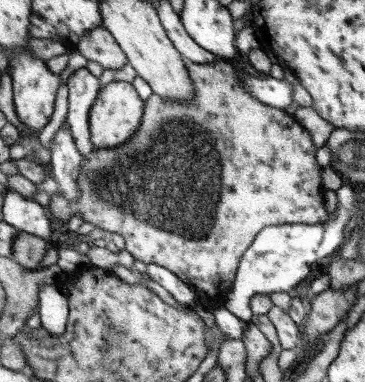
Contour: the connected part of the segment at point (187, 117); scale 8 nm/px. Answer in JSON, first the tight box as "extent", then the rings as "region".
{"extent":[49,58,327,310],"region":[[[219,58],[213,64],[189,64],[187,62],[187,72],[189,78],[193,82],[195,88],[195,98],[191,104],[183,106],[171,100],[163,100],[161,96],[149,96],[145,100],[145,108],[143,108],[143,118],[141,124],[137,128],[137,134],[125,142],[121,148],[111,148],[111,150],[93,150],[93,154],[83,160],[83,168],[85,174],[81,174],[77,178],[79,188],[81,188],[81,196],[75,204],[67,202],[59,192],[57,196],[53,196],[49,210],[55,218],[67,220],[69,214],[73,216],[75,212],[83,214],[83,220],[93,222],[97,226],[99,234],[107,234],[107,232],[117,232],[123,238],[125,244],[125,252],[129,252],[129,256],[133,258],[133,262],[141,262],[141,264],[157,264],[163,266],[165,270],[169,270],[171,274],[175,274],[183,284],[187,284],[193,292],[195,292],[195,300],[203,300],[207,310],[215,310],[221,308],[227,302],[227,292],[233,286],[235,280],[235,272],[239,266],[239,260],[243,256],[243,252],[249,248],[249,244],[253,242],[253,238],[267,226],[287,226],[287,224],[303,224],[303,226],[321,226],[327,222],[327,206],[325,206],[325,192],[327,188],[323,188],[321,184],[321,166],[317,166],[315,162],[315,152],[317,146],[311,140],[311,134],[307,130],[301,128],[301,124],[287,114],[285,110],[267,106],[263,102],[259,102],[251,90],[247,88],[245,80],[243,80],[243,72],[237,72],[231,62],[227,58]]]}

